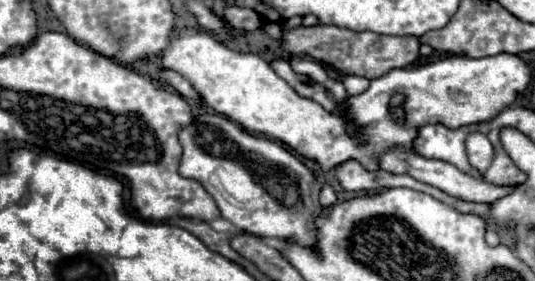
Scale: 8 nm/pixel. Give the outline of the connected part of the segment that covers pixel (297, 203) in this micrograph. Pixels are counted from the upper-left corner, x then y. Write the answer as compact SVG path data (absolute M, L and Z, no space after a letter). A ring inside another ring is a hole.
M217 114L197 116L191 122L191 126L179 132L179 140L183 144L179 174L201 182L203 188L215 198L221 216L231 224L235 224L235 228L259 236L299 242L303 246L315 244L315 230L323 222L323 208L319 204L321 186L315 180L315 176L309 172L309 168L297 156L293 156L285 146L263 136L253 136L245 132L237 122Z

